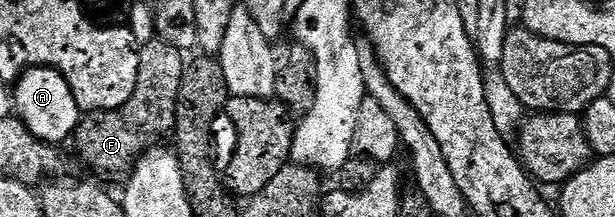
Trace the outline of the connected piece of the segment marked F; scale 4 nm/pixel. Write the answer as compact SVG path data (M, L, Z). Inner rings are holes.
M154 38L140 45L139 51L139 78L135 94L125 107L115 112L82 115L77 125L77 152L82 162L97 172L110 172L113 176L128 173L146 152L158 147L161 139L177 127L177 99L187 67L187 60L181 57L182 49Z

